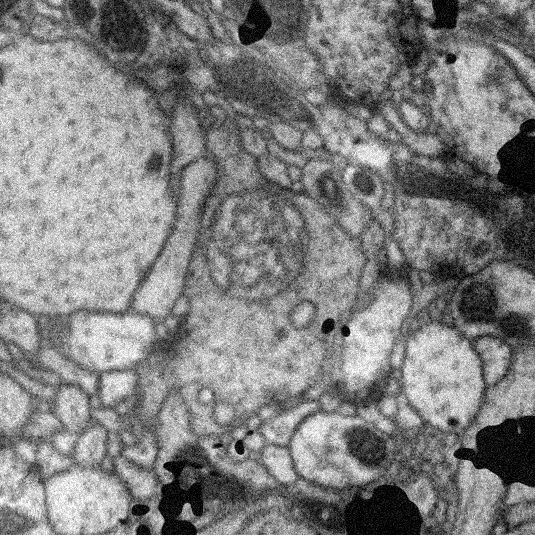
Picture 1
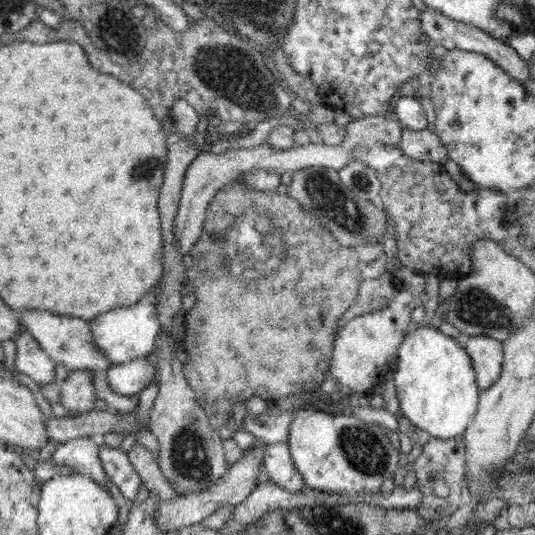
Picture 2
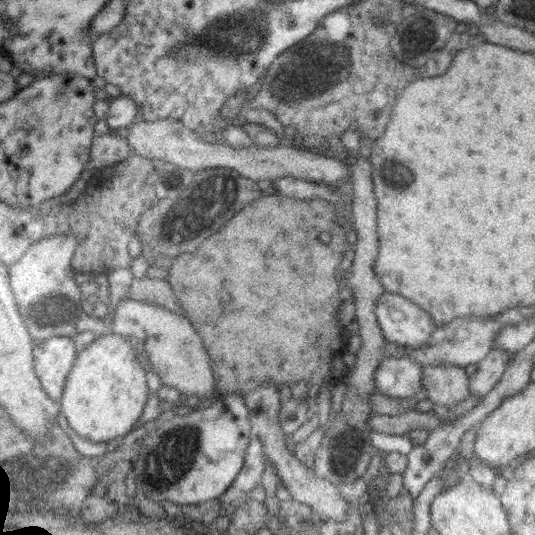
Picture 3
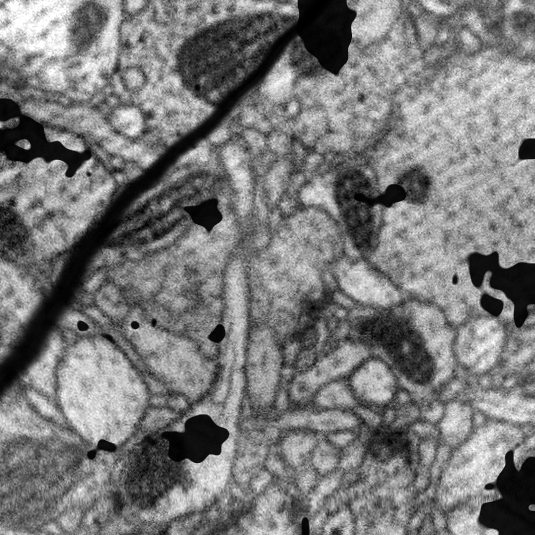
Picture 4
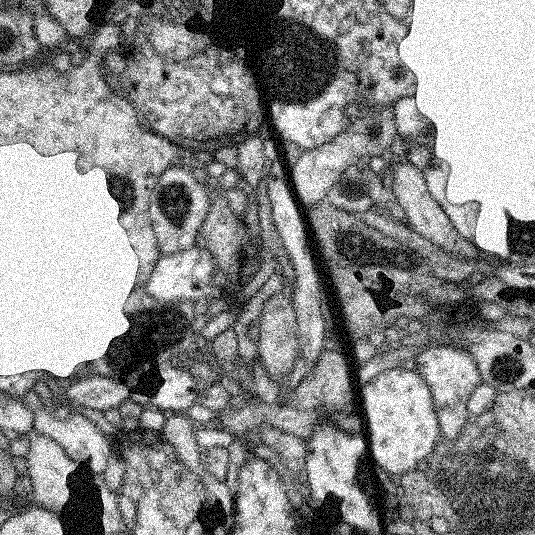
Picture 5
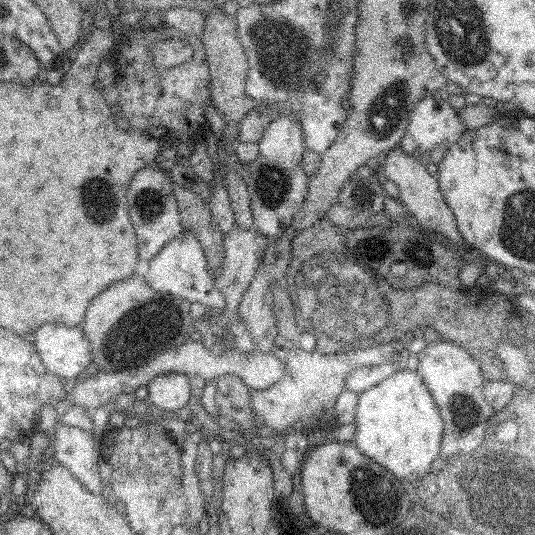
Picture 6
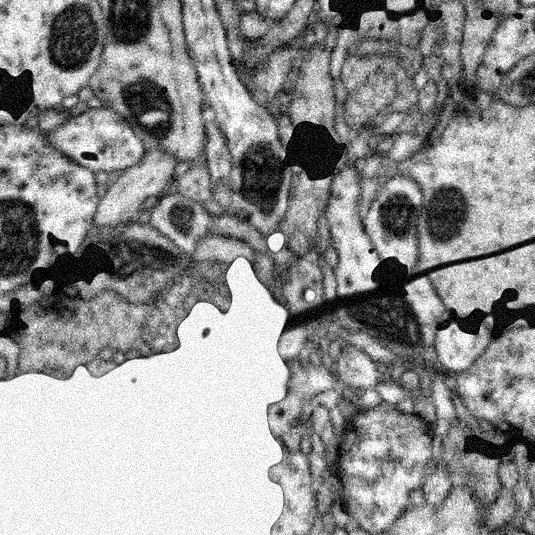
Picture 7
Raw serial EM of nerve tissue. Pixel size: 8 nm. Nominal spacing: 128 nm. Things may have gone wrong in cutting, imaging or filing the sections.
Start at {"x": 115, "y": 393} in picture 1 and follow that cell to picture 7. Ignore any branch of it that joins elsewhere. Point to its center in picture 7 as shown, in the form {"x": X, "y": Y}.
{"x": 354, "y": 368}

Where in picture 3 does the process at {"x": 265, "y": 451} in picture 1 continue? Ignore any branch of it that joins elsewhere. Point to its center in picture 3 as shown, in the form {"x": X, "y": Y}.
{"x": 248, "y": 478}

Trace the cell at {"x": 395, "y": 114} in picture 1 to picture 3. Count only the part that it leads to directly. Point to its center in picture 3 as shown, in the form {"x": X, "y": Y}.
{"x": 110, "y": 149}

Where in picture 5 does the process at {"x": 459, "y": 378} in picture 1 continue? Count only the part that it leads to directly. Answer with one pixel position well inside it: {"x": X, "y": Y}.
{"x": 394, "y": 423}

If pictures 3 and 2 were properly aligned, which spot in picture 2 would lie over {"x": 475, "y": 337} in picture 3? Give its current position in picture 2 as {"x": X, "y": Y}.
{"x": 59, "y": 337}

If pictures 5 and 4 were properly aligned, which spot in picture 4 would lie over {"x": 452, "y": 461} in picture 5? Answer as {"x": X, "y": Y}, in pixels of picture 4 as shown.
{"x": 59, "y": 451}

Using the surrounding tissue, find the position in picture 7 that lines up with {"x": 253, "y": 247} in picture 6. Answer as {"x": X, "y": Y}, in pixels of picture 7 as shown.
{"x": 286, "y": 261}

